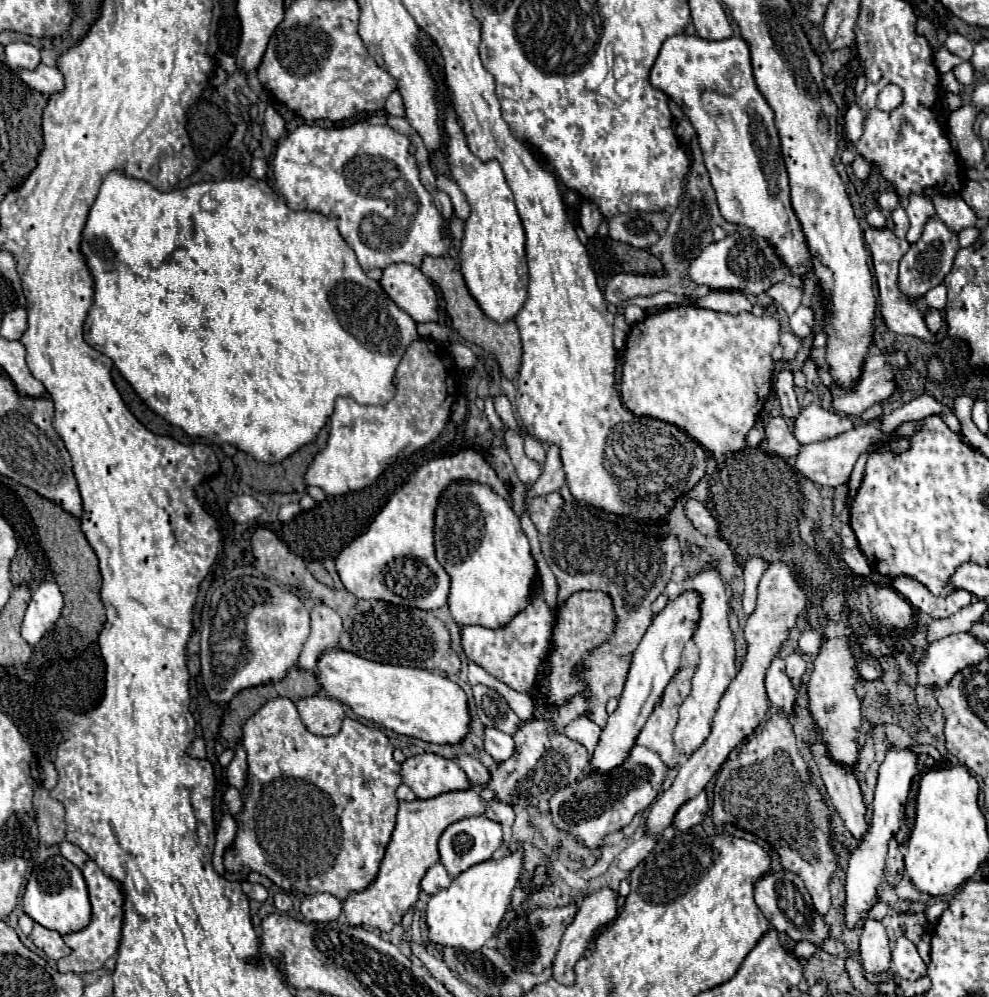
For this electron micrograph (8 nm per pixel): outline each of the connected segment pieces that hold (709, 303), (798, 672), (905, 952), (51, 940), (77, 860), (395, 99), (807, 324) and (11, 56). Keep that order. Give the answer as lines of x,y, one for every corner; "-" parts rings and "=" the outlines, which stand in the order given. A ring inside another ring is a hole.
711,291
707,297
695,299
695,305
703,309
713,309
713,311
723,311
737,315
741,311
751,311
751,301
741,293
741,291
=
793,653
793,655
789,655
787,659
787,675
793,679
793,681
799,681
801,679
801,675
805,673
805,661
801,659
801,655
799,653
=
899,937
893,949
893,971
907,981
915,981
927,975
927,965
921,959
917,947
907,939
=
35,923
33,927
33,933
31,933
31,939
33,943
45,951
45,955
49,959
61,959
61,957
67,957
71,953
71,949
65,945
63,937
57,933
57,931
51,931
51,929
45,929
43,925
=
63,841
63,843
61,843
61,855
63,855
65,859
69,859
71,863
75,863
79,869
85,865
85,861
89,861
87,853
85,853
81,847
77,847
77,845
69,843
69,841
=
393,91
393,93
389,95
389,99
387,99
387,103
385,103
385,109
387,109
389,115
399,115
399,117
405,115
405,107
403,107
403,99
401,99
399,91
=
799,307
793,315
791,315
791,329
797,337
805,339
807,335
813,333
815,329
815,313
811,307
=
11,43
5,47
7,53
7,65
11,69
37,69
37,65
41,63
39,57
39,49
31,43

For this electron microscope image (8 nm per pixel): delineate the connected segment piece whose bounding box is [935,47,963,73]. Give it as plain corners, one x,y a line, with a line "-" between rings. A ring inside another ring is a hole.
941,47
941,49
937,51
937,55
935,55
935,65
937,65
937,69
939,69
941,73
951,71
951,69
957,67
961,61
963,61
961,57
957,57
957,55
945,51
945,47

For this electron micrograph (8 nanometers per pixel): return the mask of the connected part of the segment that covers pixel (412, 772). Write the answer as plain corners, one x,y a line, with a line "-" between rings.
419,753
419,755
405,759
401,763
401,777
403,777
403,783
409,785
411,791
419,799
431,799
431,797
437,797
441,793
465,791
471,787
471,781
467,779
465,771
453,759
445,759
445,757
435,755
435,753

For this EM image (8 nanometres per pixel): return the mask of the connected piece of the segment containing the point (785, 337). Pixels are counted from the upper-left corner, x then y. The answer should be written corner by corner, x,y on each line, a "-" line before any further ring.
781,333
781,347
783,347
783,359
781,361
793,361
801,343
793,333

